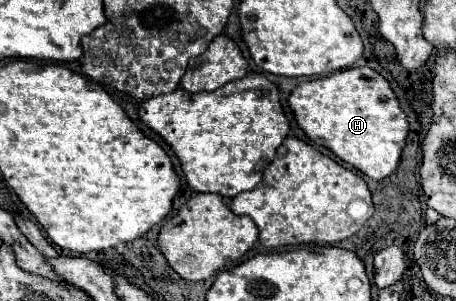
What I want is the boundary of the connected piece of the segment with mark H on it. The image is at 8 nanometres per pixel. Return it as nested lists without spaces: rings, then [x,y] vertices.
[[[347,68],[331,76],[305,80],[289,96],[297,124],[319,146],[329,148],[347,164],[373,180],[391,176],[401,162],[409,136],[409,120],[401,110],[391,82],[371,68]]]

